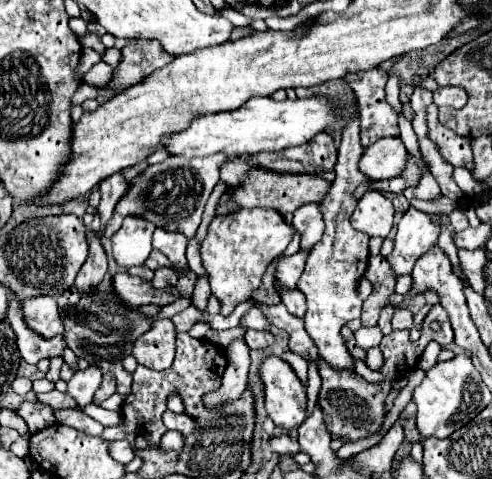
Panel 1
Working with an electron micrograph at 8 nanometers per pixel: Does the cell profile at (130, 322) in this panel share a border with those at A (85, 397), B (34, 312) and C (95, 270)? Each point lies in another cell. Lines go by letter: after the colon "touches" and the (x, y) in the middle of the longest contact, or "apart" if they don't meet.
A: touches (97, 367)
B: touches (60, 315)
C: touches (90, 293)

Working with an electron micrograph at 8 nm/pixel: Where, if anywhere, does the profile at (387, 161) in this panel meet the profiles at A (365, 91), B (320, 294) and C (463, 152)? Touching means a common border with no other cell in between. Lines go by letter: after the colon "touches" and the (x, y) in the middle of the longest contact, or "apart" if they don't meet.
A: touches (381, 138)
B: touches (359, 168)
C: apart

